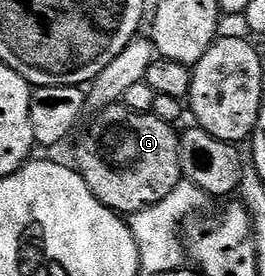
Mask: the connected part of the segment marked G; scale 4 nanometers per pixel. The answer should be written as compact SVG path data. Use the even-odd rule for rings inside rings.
M123 102L101 108L97 115L86 139L78 143L76 170L84 177L88 189L92 189L92 193L105 207L123 217L135 215L156 201L164 201L164 197L168 197L168 193L172 193L172 189L176 189L176 185L183 182L178 148L179 132L152 113L129 111Z

